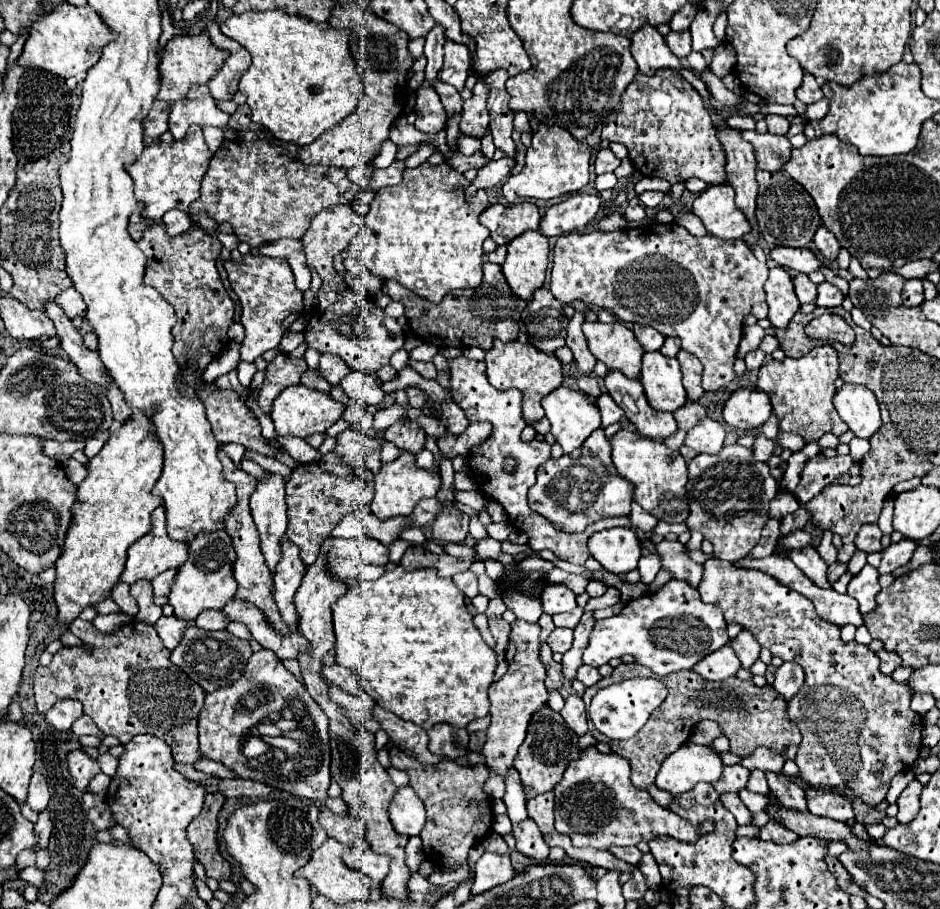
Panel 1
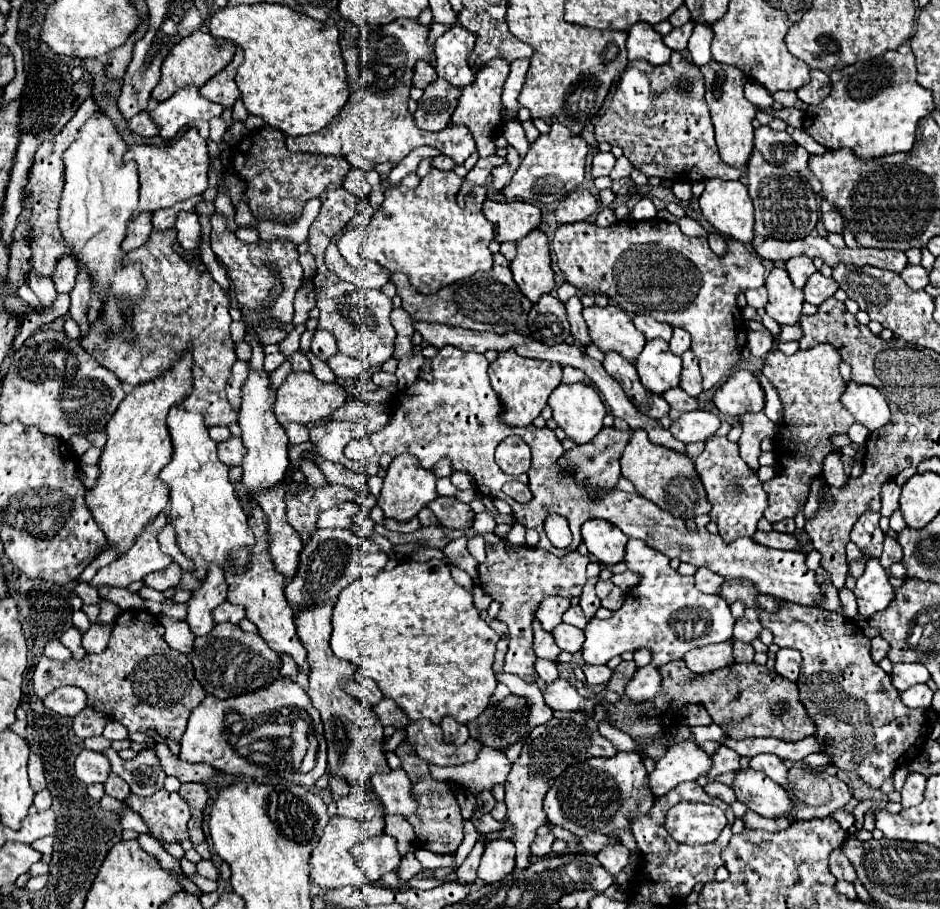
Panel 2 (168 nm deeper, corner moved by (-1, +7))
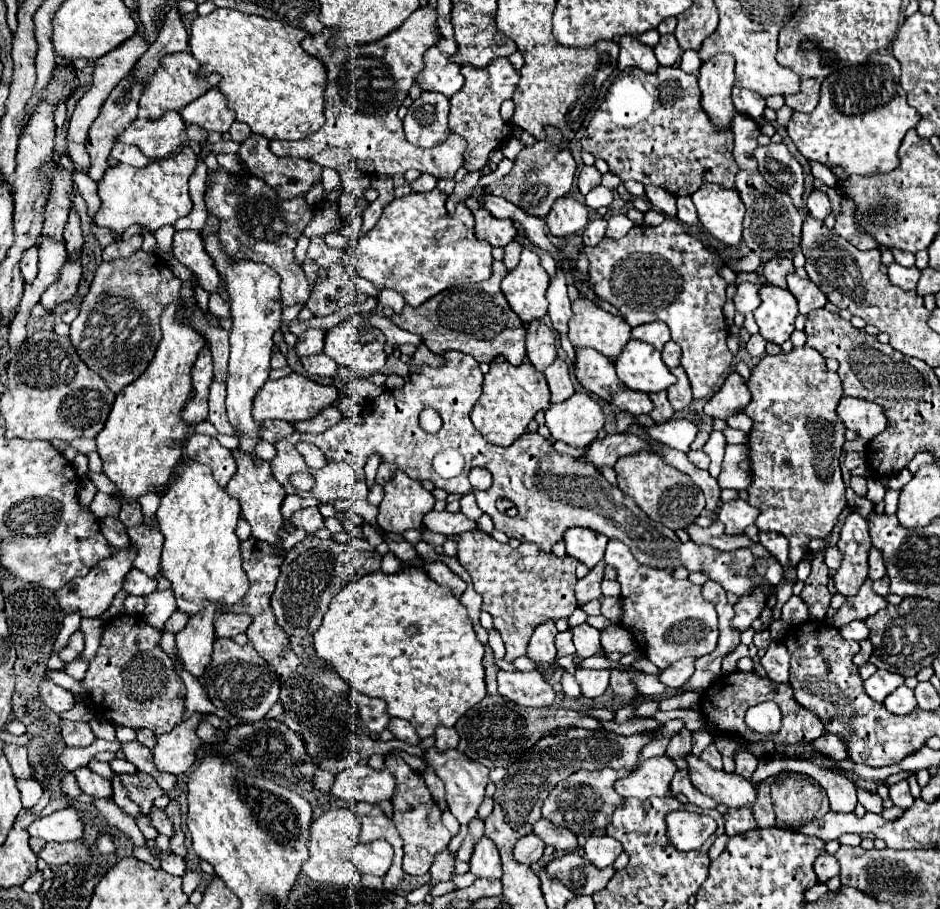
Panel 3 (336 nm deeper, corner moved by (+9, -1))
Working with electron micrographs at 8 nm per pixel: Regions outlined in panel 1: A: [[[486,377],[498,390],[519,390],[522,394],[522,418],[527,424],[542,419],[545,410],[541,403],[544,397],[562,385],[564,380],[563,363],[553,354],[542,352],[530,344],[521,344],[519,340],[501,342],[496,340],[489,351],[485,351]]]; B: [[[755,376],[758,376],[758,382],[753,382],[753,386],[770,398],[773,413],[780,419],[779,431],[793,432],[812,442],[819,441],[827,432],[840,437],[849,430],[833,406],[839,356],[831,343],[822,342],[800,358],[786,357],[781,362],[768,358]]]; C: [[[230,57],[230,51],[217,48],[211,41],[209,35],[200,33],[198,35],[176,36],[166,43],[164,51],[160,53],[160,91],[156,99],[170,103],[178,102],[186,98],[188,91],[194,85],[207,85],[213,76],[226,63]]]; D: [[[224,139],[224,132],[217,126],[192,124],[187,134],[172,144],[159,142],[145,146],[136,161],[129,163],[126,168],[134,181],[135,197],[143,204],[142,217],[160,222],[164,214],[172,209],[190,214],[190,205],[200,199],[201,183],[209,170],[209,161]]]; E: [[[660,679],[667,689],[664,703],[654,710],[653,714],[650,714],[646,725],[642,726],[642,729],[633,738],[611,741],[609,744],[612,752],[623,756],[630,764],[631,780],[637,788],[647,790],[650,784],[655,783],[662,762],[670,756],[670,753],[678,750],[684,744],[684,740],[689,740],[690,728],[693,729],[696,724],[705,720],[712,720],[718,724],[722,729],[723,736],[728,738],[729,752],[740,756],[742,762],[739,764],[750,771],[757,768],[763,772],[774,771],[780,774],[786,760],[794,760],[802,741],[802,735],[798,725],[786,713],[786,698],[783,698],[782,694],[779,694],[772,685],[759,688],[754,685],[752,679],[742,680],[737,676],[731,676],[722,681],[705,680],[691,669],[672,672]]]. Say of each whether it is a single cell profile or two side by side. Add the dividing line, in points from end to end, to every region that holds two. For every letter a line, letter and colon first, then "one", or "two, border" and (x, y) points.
A: one
B: one
C: one
D: two, border (203, 127), (201, 130), (203, 140), (207, 149), (212, 154)
E: two, border (742, 758), (755, 748), (765, 745), (780, 752), (787, 759)

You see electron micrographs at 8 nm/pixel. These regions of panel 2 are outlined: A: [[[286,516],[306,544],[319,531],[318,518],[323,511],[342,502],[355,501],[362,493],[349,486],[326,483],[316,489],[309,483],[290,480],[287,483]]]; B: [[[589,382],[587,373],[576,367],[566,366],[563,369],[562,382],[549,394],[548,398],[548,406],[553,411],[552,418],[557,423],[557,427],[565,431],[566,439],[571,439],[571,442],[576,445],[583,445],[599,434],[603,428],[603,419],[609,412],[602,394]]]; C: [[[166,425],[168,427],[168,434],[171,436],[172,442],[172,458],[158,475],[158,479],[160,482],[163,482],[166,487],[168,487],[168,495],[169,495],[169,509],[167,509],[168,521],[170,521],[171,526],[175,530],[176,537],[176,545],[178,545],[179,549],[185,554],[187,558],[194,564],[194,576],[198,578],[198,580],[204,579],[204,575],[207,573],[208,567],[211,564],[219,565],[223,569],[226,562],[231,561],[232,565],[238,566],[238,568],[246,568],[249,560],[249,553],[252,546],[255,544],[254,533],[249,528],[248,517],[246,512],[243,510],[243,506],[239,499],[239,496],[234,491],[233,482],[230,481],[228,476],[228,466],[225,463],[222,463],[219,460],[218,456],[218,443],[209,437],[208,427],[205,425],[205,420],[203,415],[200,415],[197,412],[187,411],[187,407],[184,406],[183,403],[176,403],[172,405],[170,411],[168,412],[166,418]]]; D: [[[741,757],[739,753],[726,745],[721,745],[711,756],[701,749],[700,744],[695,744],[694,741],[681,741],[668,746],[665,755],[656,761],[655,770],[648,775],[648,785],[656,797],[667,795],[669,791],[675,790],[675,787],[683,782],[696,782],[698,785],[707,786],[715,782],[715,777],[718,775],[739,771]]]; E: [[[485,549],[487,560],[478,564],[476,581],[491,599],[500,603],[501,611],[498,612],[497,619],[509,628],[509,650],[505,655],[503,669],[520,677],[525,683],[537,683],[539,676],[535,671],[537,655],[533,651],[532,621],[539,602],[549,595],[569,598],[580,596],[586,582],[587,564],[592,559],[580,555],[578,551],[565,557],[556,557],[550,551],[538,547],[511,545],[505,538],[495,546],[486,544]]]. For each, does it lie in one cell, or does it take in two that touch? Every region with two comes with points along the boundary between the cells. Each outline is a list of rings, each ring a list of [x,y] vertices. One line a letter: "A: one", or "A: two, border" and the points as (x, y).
A: one
B: two, border (561, 382), (568, 384), (575, 381), (583, 381), (588, 383)
C: one
D: two, border (712, 756), (709, 770), (695, 781)
E: one

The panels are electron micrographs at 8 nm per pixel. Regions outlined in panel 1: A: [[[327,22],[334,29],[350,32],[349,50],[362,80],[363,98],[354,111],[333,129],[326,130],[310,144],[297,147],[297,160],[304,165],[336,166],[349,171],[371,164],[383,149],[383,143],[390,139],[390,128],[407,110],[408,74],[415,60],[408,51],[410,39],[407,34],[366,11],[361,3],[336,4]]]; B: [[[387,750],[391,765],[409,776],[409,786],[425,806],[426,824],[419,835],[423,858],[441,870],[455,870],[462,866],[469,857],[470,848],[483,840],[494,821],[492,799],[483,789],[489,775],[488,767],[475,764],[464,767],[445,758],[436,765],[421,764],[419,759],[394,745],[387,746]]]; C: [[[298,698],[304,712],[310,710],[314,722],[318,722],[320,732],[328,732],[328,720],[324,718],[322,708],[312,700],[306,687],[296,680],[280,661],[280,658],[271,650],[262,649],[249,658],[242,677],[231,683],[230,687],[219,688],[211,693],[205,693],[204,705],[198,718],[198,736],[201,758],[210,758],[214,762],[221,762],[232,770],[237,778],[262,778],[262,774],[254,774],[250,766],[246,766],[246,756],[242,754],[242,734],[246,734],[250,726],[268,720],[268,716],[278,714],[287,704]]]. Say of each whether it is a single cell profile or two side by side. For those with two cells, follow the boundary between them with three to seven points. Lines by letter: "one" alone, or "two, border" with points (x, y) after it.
A: one
B: one
C: one

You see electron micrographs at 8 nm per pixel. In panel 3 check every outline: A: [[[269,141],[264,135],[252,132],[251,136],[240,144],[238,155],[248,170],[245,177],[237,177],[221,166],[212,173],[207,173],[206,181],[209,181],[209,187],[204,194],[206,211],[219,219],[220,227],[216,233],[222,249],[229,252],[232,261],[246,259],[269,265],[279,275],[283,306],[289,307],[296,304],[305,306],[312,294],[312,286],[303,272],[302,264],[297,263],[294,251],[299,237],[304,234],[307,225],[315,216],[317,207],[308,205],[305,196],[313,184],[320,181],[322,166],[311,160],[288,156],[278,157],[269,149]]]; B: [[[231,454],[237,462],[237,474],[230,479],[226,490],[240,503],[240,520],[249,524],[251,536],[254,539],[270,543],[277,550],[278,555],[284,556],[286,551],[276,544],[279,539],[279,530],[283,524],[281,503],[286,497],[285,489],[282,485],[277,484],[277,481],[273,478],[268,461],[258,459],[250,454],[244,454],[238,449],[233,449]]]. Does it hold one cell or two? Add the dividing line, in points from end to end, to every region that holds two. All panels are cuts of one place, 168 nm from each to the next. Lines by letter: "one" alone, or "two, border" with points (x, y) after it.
A: two, border (247, 173), (262, 178), (281, 198), (291, 198), (297, 194), (305, 194)
B: one

